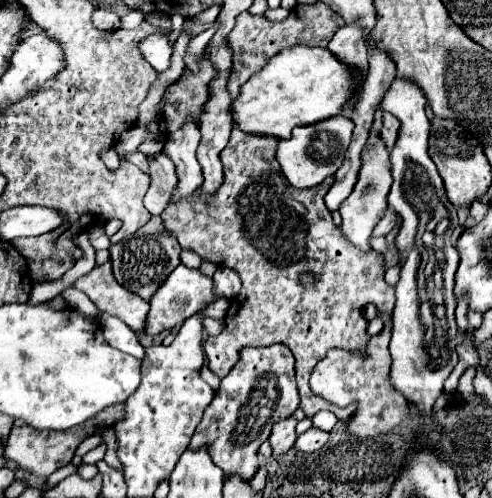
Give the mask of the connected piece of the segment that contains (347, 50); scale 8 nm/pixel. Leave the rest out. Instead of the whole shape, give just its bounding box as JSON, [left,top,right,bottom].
[328,22,368,70]

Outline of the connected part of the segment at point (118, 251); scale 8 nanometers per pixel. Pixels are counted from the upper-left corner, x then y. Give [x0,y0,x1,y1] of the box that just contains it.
[110,216,180,300]

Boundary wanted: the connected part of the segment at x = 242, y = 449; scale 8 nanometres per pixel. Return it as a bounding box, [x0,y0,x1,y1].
[190,344,298,480]

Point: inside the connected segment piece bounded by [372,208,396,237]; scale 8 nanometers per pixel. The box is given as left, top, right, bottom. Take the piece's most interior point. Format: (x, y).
(387, 223)

